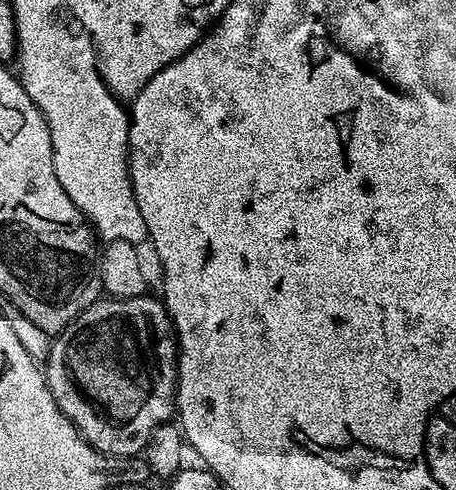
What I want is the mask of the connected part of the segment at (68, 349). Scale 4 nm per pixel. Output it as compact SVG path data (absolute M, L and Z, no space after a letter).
M145 293L129 299L101 297L80 312L80 316L72 322L69 327L65 327L59 335L52 339L50 357L43 368L44 379L48 382L50 393L62 409L64 416L72 422L78 429L78 433L94 449L98 449L101 455L114 455L117 457L136 457L143 452L147 445L148 438L158 426L169 422L176 411L176 380L178 378L178 340L172 325L172 318L164 308L163 302L159 298L151 299L151 294Z

